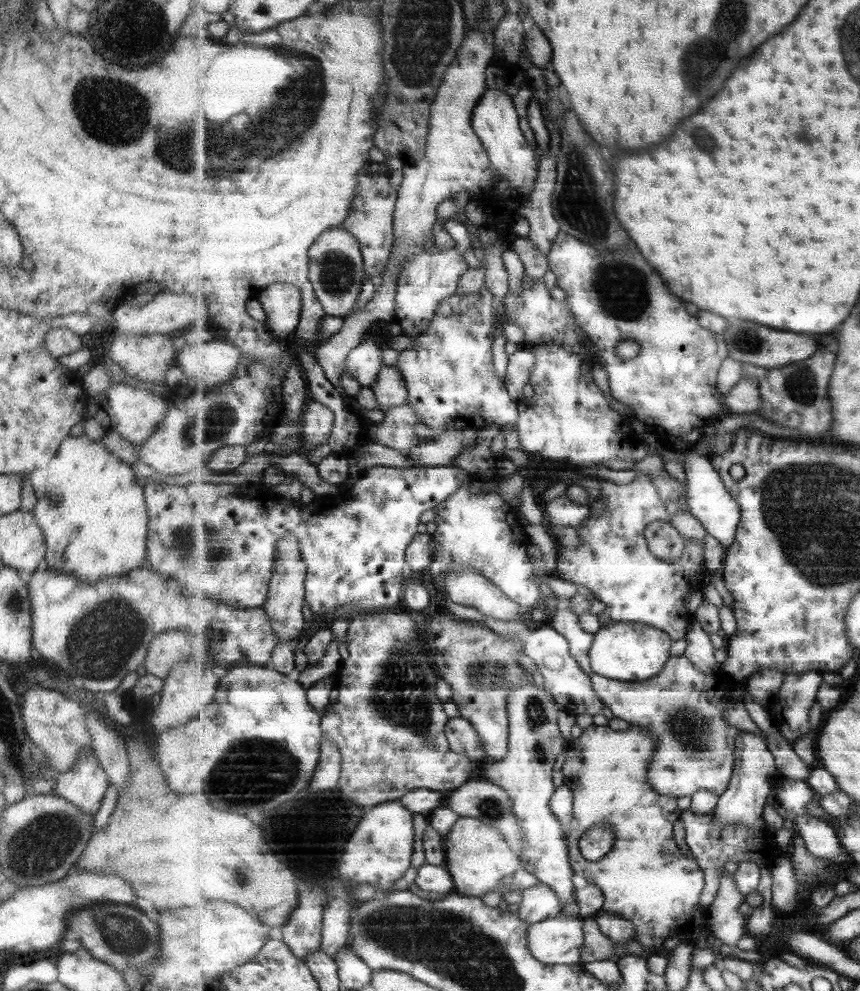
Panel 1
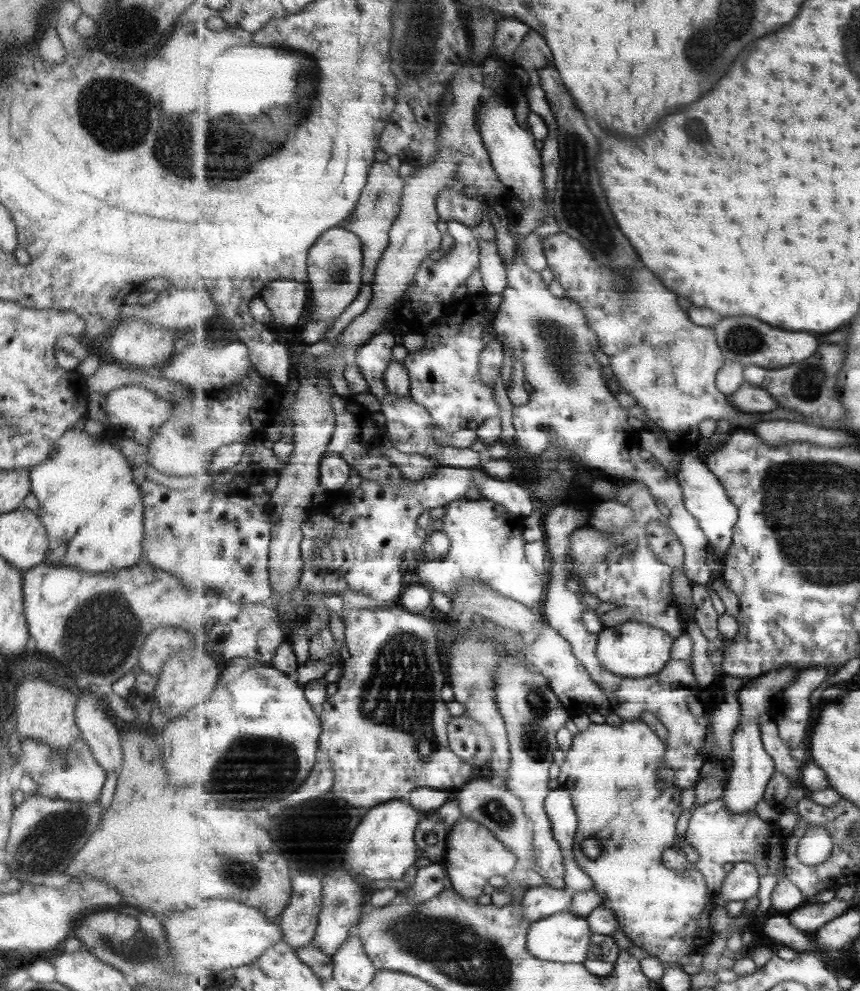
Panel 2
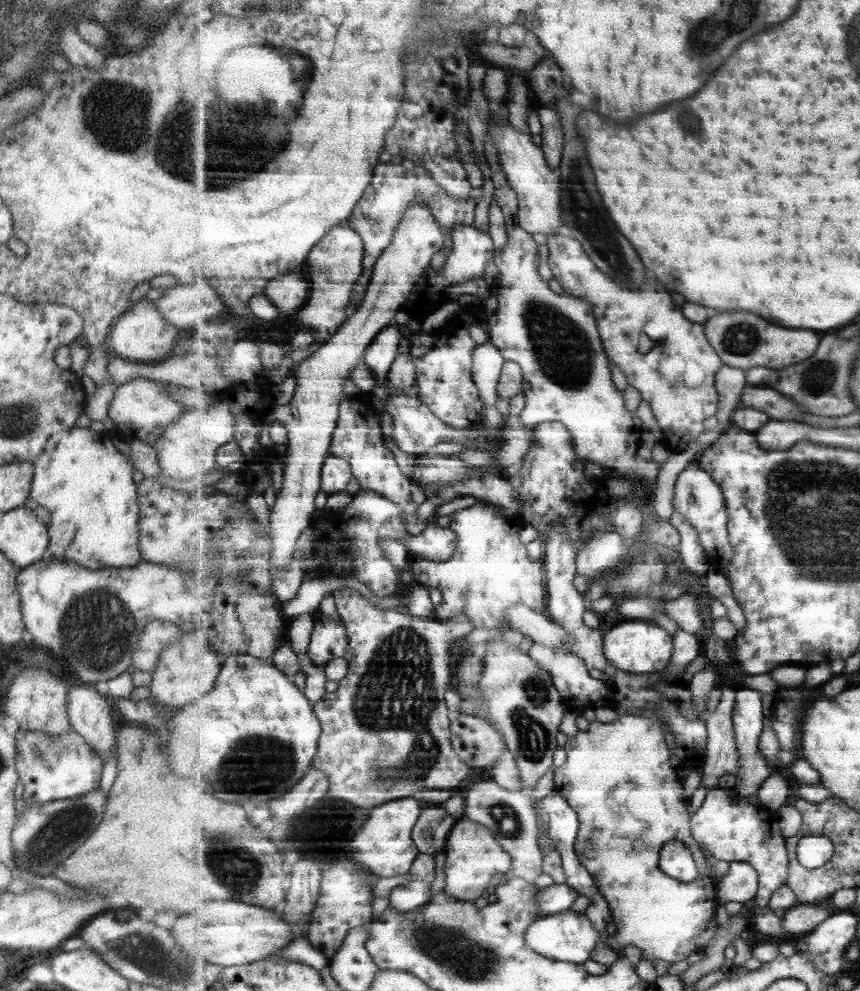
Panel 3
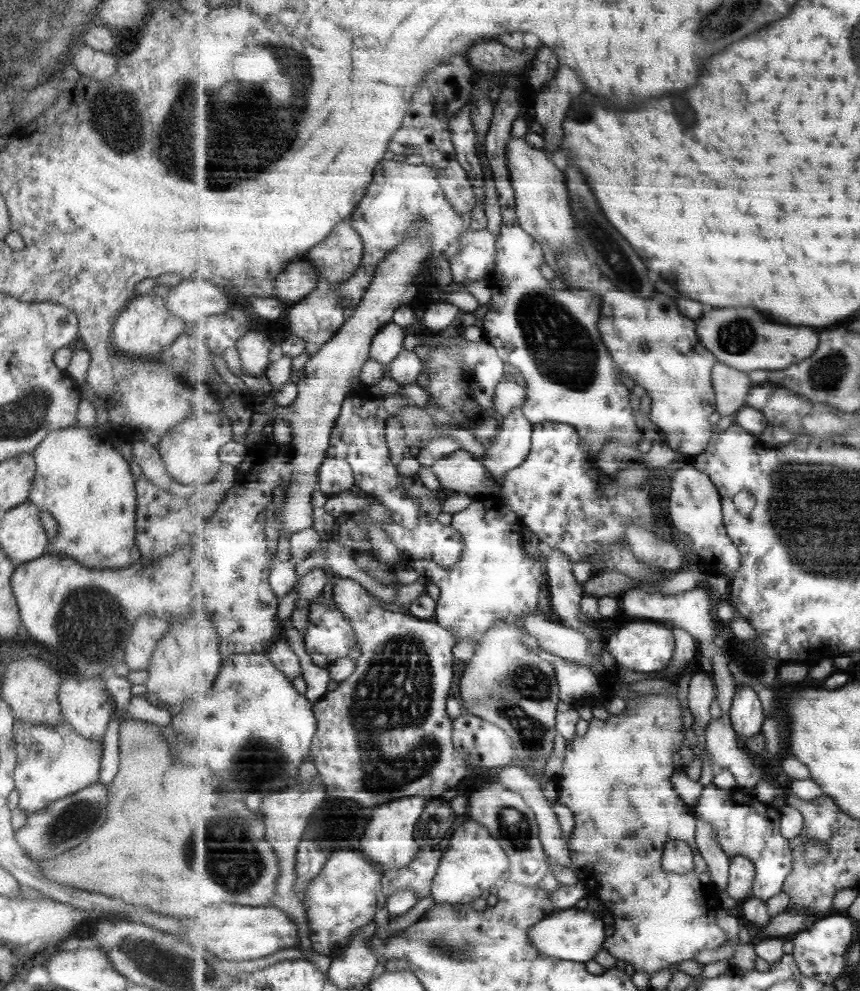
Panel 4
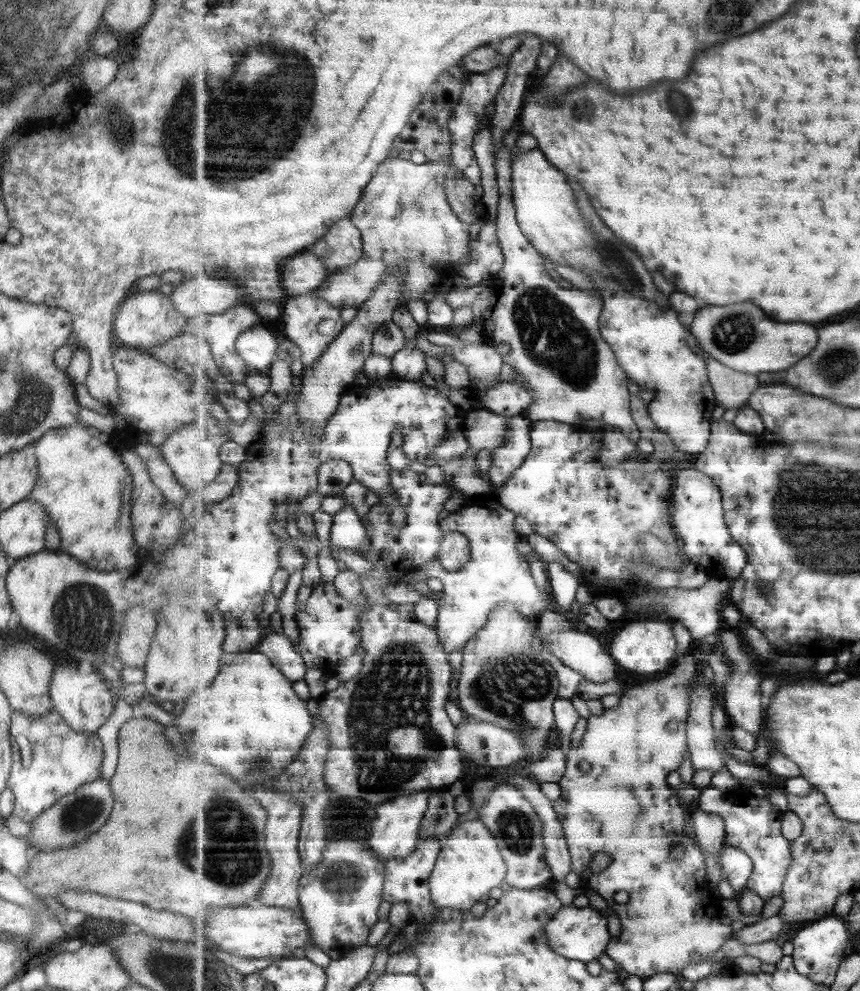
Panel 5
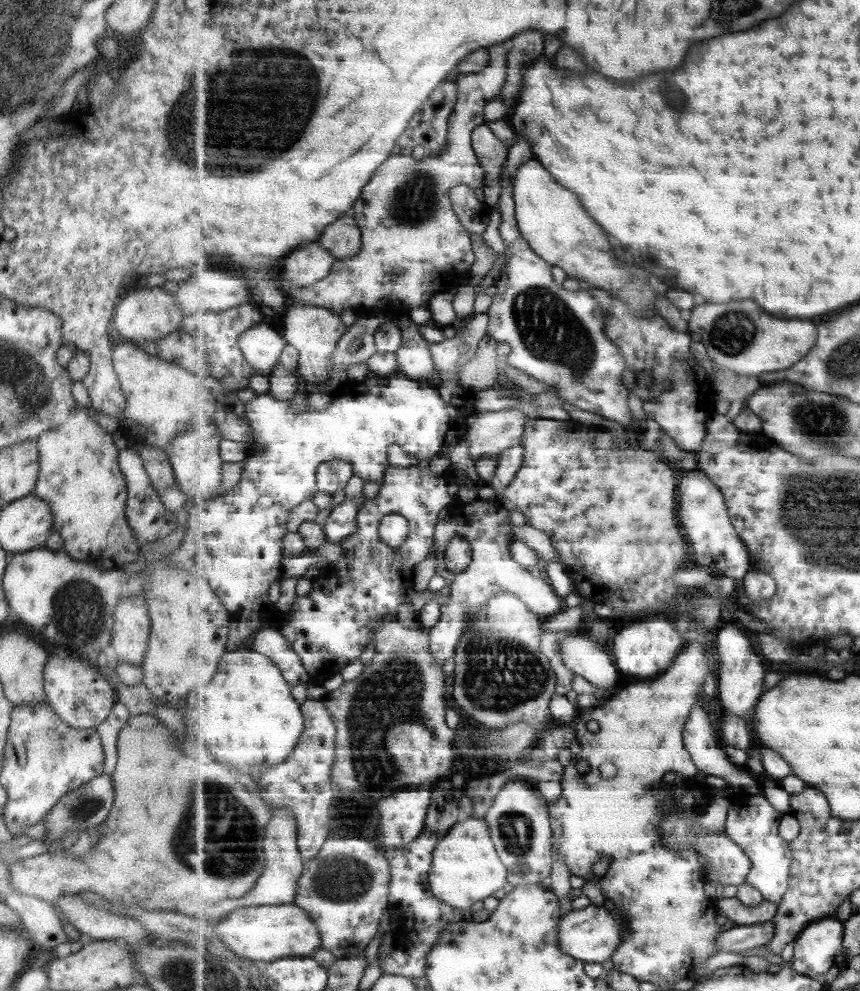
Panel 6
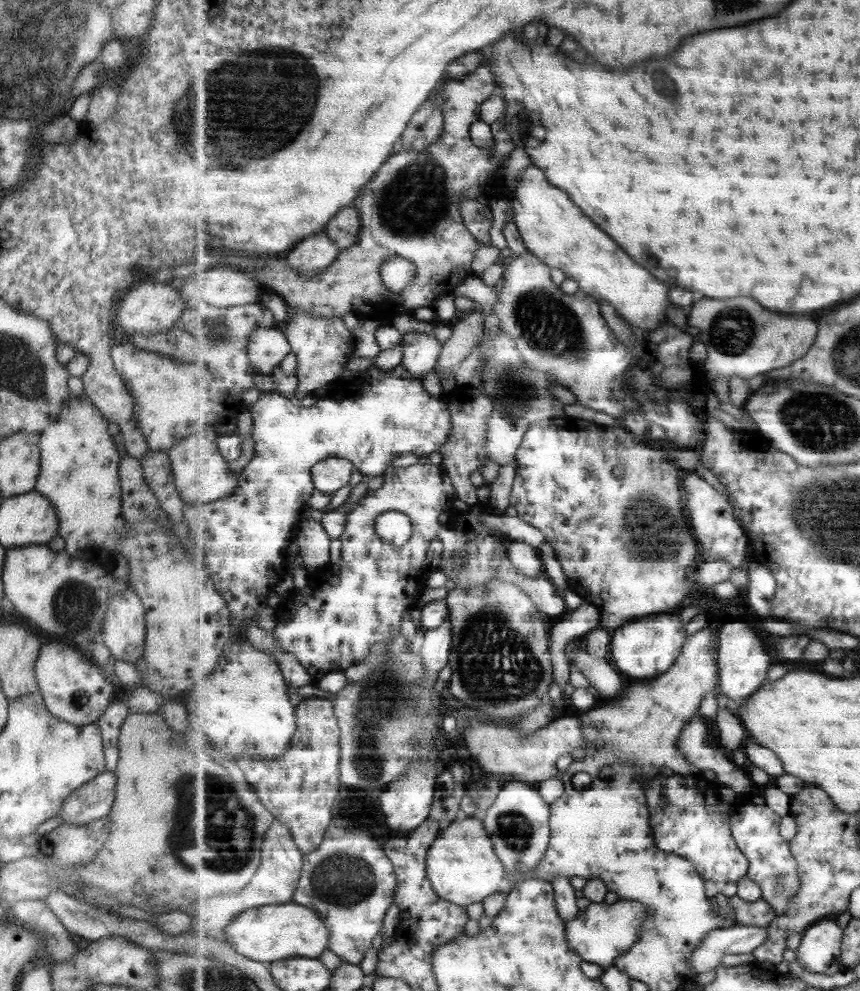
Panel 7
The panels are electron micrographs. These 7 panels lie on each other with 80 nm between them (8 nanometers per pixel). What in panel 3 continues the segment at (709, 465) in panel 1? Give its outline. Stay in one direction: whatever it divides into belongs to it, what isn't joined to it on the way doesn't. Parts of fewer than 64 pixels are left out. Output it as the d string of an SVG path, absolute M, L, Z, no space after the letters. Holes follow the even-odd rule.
M693 459L678 476L674 490L674 512L681 513L698 530L711 572L729 576L735 550L730 542L729 515L722 487Z

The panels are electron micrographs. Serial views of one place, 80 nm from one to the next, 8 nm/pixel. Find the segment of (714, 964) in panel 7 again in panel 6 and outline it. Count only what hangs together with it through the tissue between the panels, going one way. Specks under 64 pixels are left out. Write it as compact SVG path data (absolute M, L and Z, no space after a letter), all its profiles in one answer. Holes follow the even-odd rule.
M773 921L751 926L738 925L718 934L716 948L719 952L745 953L769 944L774 937L774 932Z

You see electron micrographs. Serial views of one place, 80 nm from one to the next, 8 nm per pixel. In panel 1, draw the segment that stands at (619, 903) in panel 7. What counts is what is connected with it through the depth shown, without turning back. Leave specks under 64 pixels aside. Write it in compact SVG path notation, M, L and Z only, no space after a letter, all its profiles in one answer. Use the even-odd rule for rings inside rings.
M558 913L529 927L528 945L535 959L547 965L582 963L586 944L585 922L569 913Z

